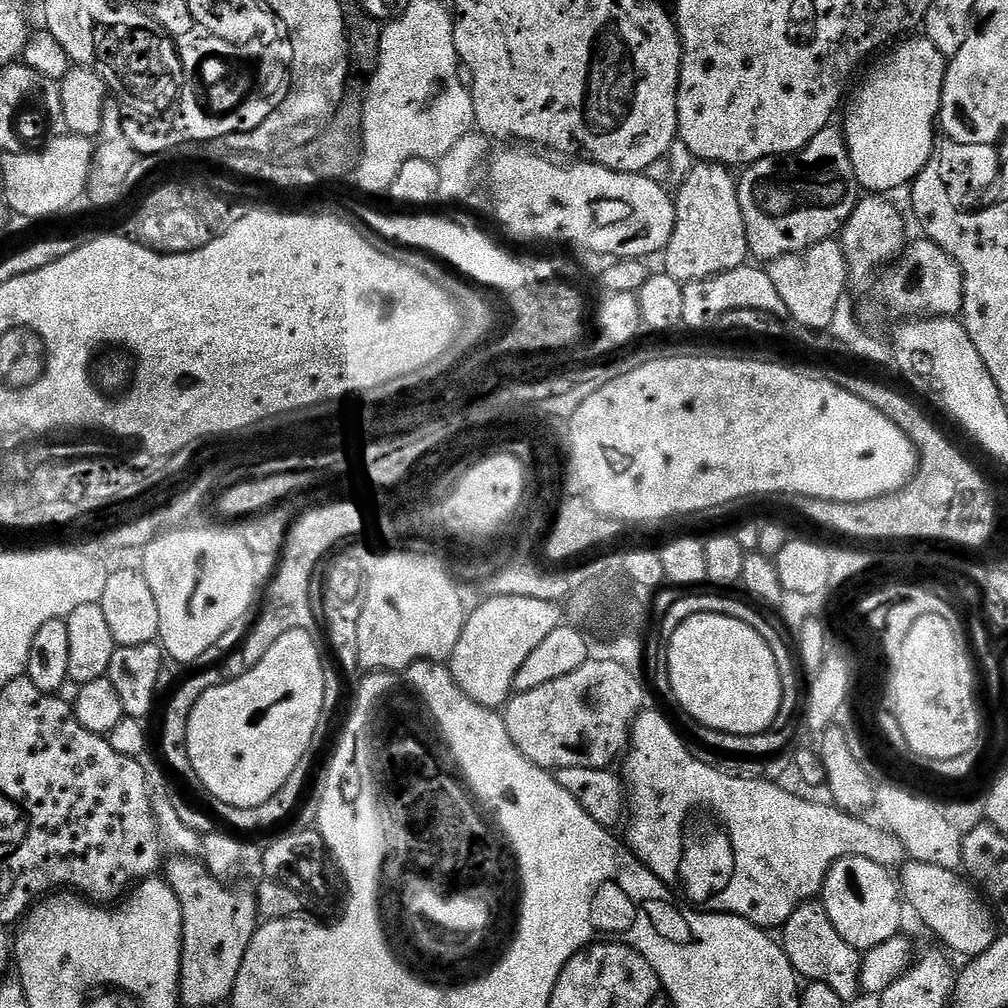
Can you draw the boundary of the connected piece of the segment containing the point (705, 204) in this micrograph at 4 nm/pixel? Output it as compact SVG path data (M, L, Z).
M707 162L693 163L688 177L680 184L680 189L674 192L676 206L676 221L670 234L670 242L662 253L663 271L668 273L679 284L695 284L698 280L709 280L723 272L735 268L743 268L749 263L748 239L746 238L746 222L740 205L740 185L737 177L732 177L733 169L726 164L710 164Z

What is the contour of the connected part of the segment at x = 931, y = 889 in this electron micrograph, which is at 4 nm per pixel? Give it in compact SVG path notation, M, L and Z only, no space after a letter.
M910 860L901 867L898 882L909 909L916 912L921 922L946 944L944 946L951 953L975 958L985 953L999 936L995 911L983 893L961 873L932 863Z

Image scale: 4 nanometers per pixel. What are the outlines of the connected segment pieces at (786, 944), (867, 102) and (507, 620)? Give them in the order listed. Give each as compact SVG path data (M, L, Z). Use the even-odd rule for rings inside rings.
M808 900L805 904L799 904L794 910L794 914L790 914L790 918L783 926L782 947L786 958L790 958L792 969L796 971L797 977L807 979L811 982L822 982L826 986L830 986L830 990L834 990L834 994L838 994L838 998L842 998L845 1002L852 1002L855 996L861 995L860 990L860 961L861 953L857 952L854 946L850 946L850 942L846 942L846 938L842 938L842 934L838 934L838 930L834 930L834 922L830 922L830 914L826 914L826 906L819 900Z
M916 35L901 39L895 45L897 48L865 78L864 85L856 92L856 97L847 101L846 111L843 113L845 116L842 131L850 160L854 162L854 174L861 189L868 194L892 194L888 192L902 187L903 184L904 187L911 185L917 174L933 159L932 143L938 137L940 99L948 60L927 36Z
M498 595L487 597L473 613L467 615L463 632L448 659L456 685L474 702L484 708L498 710L511 699L515 689L517 671L526 659L564 622L564 608L559 602L527 598L527 596Z

